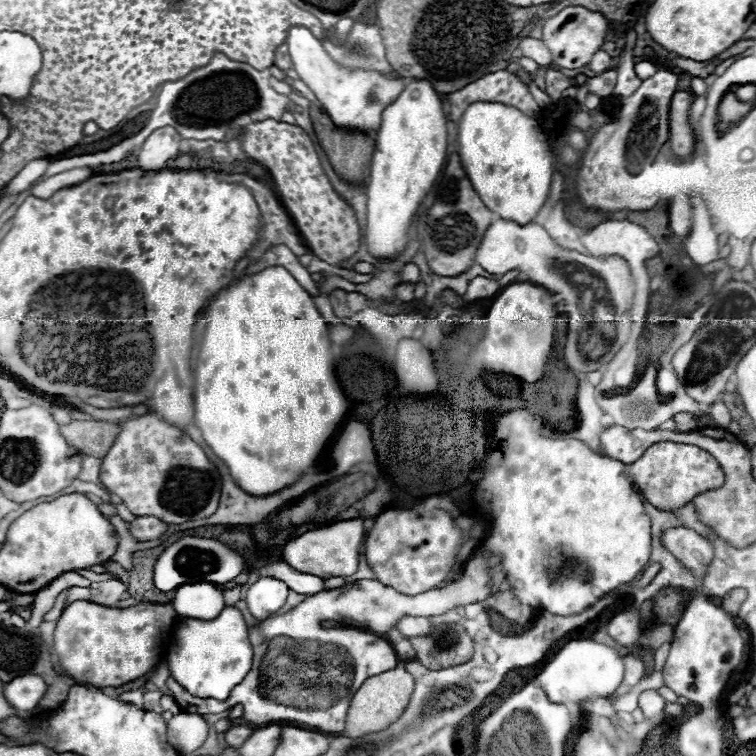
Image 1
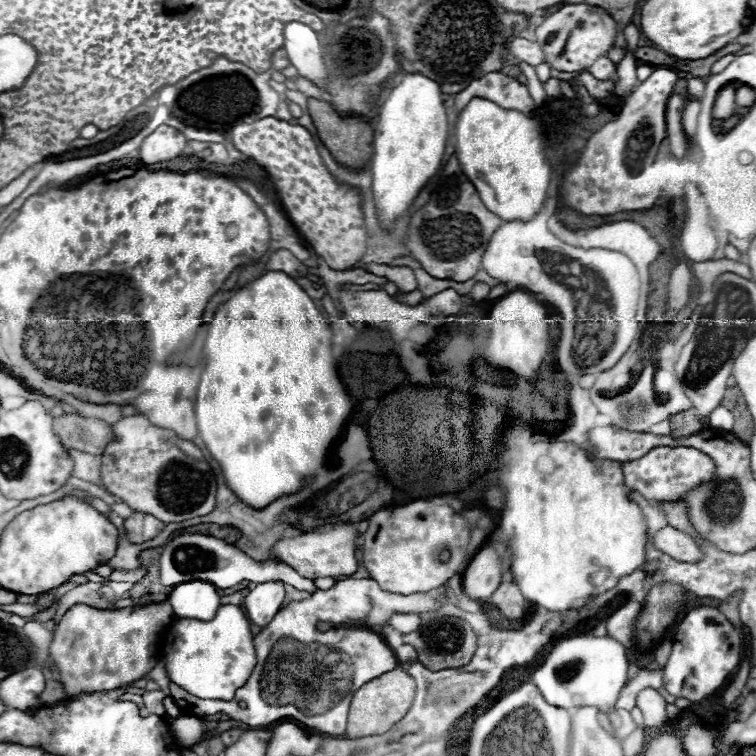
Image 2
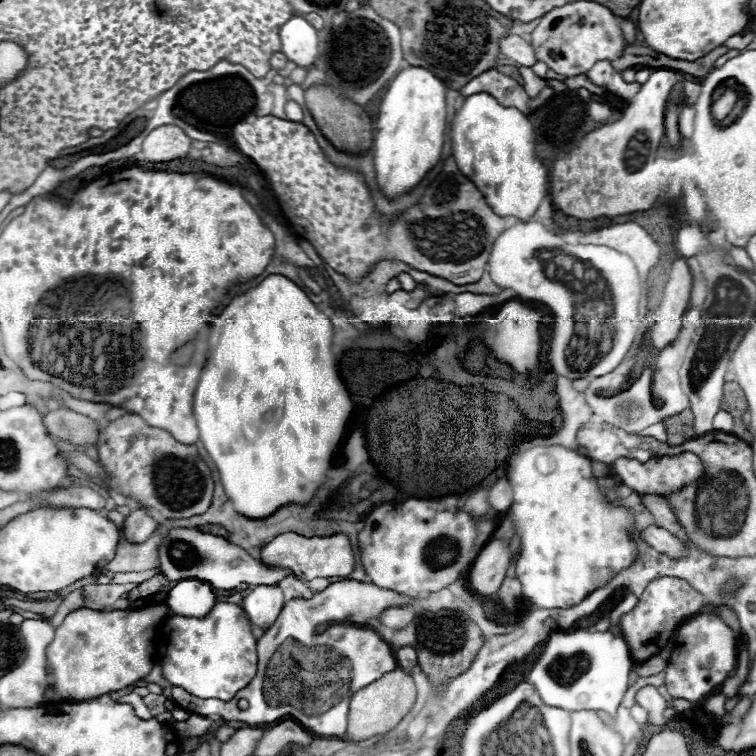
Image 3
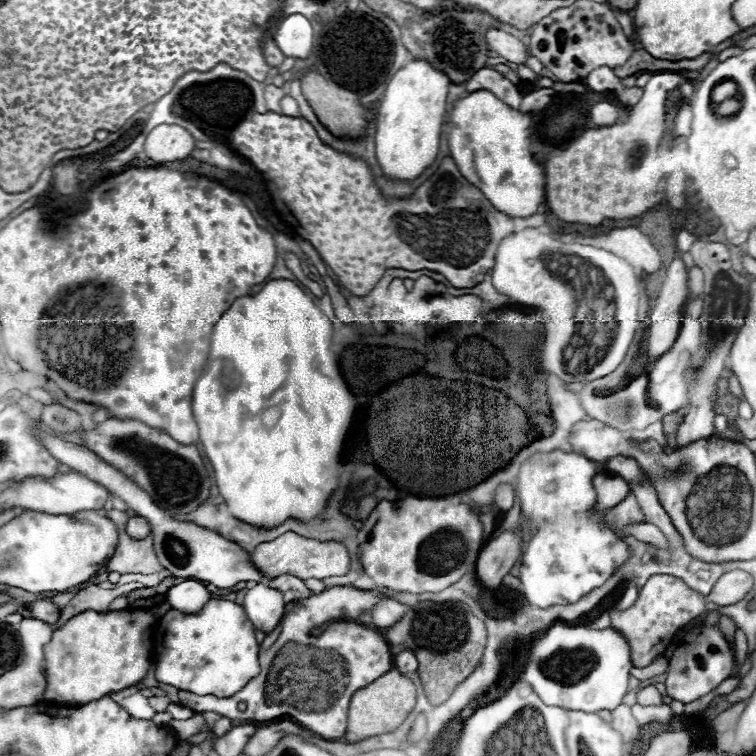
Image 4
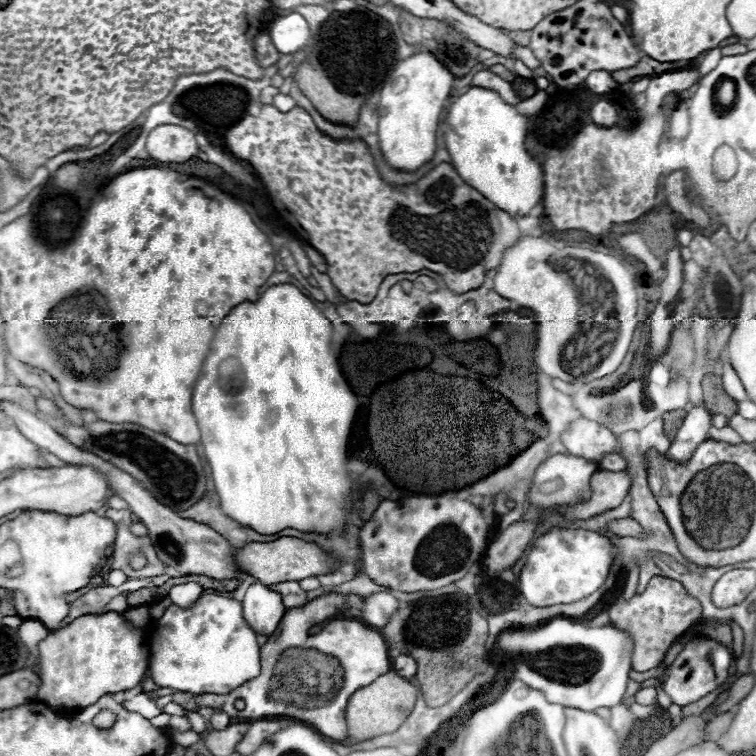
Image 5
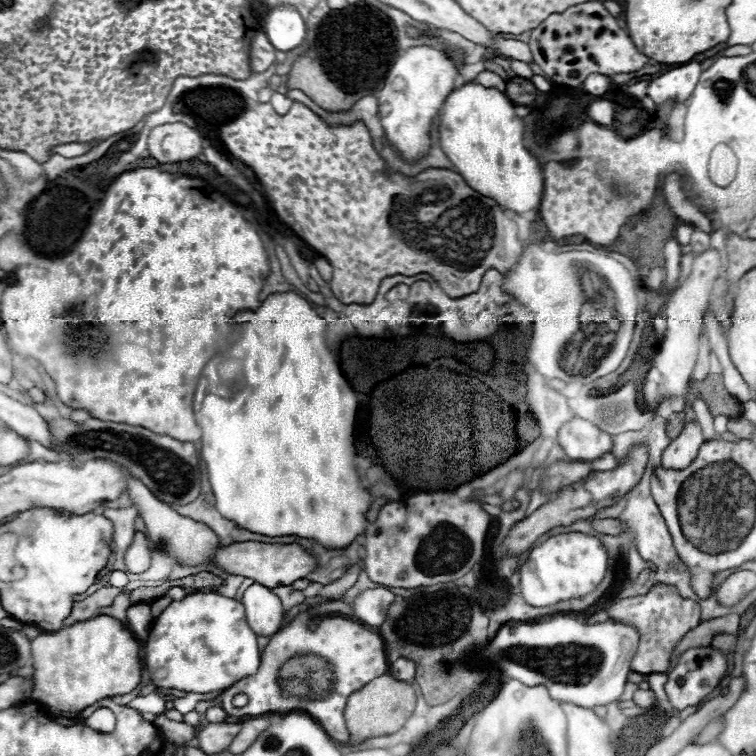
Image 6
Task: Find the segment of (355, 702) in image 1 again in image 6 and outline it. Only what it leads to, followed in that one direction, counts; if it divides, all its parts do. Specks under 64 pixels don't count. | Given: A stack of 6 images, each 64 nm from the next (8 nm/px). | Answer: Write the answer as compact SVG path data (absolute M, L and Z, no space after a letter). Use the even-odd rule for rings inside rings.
M392 674L378 676L362 690L354 692L346 704L344 716L350 732L350 742L360 744L362 740L368 740L368 738L398 732L408 720L408 716L414 712L414 706L416 706L416 690L408 682L396 680Z

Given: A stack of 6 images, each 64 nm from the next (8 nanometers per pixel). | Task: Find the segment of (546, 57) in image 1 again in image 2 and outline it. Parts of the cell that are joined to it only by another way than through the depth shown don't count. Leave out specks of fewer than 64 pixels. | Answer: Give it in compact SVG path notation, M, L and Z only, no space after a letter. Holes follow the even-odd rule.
M514 38L510 44L510 54L514 54L518 60L524 60L532 66L538 66L544 62L544 52L538 42L530 42L526 38Z

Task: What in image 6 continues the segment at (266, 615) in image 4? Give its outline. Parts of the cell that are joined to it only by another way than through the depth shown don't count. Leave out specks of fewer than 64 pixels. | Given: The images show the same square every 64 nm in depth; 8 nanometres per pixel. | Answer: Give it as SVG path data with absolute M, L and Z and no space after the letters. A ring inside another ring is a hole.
M252 584L242 598L246 622L258 636L272 636L280 630L284 608L280 598L262 584Z

